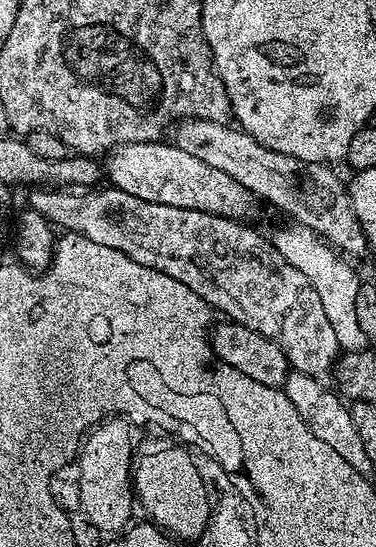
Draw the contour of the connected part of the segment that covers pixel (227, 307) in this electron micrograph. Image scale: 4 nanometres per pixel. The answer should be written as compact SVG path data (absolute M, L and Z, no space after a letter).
M84 185L34 187L29 190L29 208L44 215L51 226L73 233L83 242L112 247L155 273L172 275L172 279L184 283L184 287L200 295L200 299L204 299L211 310L218 312L219 309L223 318L233 321L235 325L248 327L248 331L264 335L264 339L272 339L272 343L284 351L293 372L319 379L331 376L334 362L340 356L334 323L328 315L324 315L320 295L316 295L304 271L296 271L296 267L289 265L269 236L257 233L250 223L232 217L168 207L164 203L148 203L144 199L136 199L136 195L128 195L128 191L102 188Z

